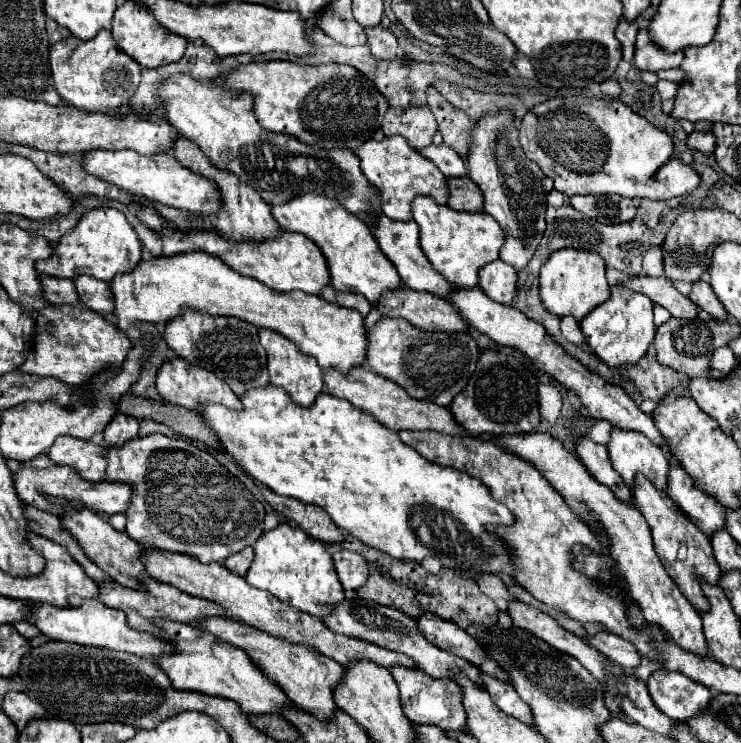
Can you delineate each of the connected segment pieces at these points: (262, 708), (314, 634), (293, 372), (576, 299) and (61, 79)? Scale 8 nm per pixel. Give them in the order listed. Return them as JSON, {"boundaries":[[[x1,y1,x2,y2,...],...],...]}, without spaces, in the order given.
{"boundaries":[[[155,620,155,624,159,628,163,628,165,638,169,638,171,644,177,644,177,656,169,656,169,660,161,660,161,664,159,664,165,670,165,674,173,680,173,688,193,690,193,692,201,692,201,694,205,692,207,696,219,696,219,698,233,700,233,702,239,704,241,712,245,712,245,714,281,714,285,708,295,706,285,696,281,686,275,680,271,680,269,676,265,676,265,672,241,648,235,648,233,644,227,644,225,640,219,640,217,636,213,636,207,630,201,630,197,626,193,628,189,624,169,622,169,620]],[[147,550,145,552,145,566,147,566,147,572,151,578,155,578,159,582,167,582,167,584,191,594,191,596,209,598,209,600,221,604,229,614,233,614,233,618,241,620,243,624,249,624,261,632,267,632,275,638,281,638,285,642,305,644,309,648,315,648,319,654,333,658,341,666,369,660,369,662,375,662,383,668,391,668,391,666,415,668,415,662,409,656,399,654,399,652,389,652,387,648,381,648,377,644,369,644,365,640,341,636,341,634,329,630,325,624,321,624,321,620,317,620,313,616,305,616,305,612,297,612,297,608,293,608,291,604,285,604,283,600,275,600,275,596,269,596,269,592,261,592,261,590,249,586,245,582,245,578,229,572,223,564,197,564,195,560,189,560,189,556]],[[259,330,259,338,261,338,261,346,267,350,267,358,269,358,269,384,279,386,285,392,289,392,287,396,297,406,303,406,303,408,311,406,315,402,315,398,325,390,323,370,317,366,317,362,311,356,299,352,297,346,289,338,285,338,273,330]],[[573,248,557,250,551,258,543,264,539,274,539,296,545,308,559,316,573,316,577,322,583,320,593,308,607,302,611,296,611,288,605,278,605,262,595,252,581,252]],[[99,30,93,40,67,40,51,46,49,52,51,74,57,94,73,108,83,112,113,112,127,106,137,92,141,66,117,48,109,30]]]}

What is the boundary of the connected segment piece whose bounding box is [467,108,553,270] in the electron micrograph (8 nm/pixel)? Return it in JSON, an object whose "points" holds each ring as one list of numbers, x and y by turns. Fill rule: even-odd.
{"points":[[503,108,493,114,485,114,481,120,477,120,471,126,471,144,467,152,467,170,469,178,481,188,483,198,485,198,485,212,491,214,497,224,505,232,505,244,501,248,501,260,507,264,513,264,517,270,523,270,533,252,537,250,541,236,545,232,545,208,547,208,547,196,553,190,553,180,545,176,541,166,525,156,519,144,519,128,515,126,515,116,511,108]]}

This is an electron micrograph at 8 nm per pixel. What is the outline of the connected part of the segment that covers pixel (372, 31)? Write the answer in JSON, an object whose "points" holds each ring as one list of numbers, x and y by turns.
{"points":[[375,26,375,28,365,28,367,34,367,44,371,48,371,54,375,58,383,58,383,60,391,60,397,54,397,38,383,26]]}

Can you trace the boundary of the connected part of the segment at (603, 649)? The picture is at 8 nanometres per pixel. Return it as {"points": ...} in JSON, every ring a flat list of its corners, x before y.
{"points":[[597,632,595,636,589,636,587,642,595,650,605,654,613,664,623,666,625,672,631,672,639,664,641,656,639,656,637,648,633,648,633,644,629,644,627,640,623,640,621,636,613,634,613,632]]}

